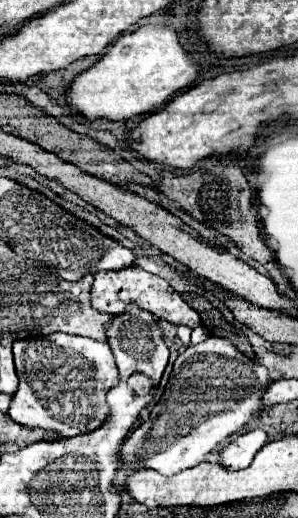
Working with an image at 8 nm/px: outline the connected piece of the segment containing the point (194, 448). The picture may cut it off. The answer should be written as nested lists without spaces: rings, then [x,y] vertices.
[[[209,336],[209,340],[197,344],[197,346],[187,346],[175,360],[171,378],[165,386],[165,392],[161,400],[153,406],[149,420],[141,424],[123,444],[119,456],[121,462],[129,464],[131,470],[137,468],[153,468],[165,476],[173,476],[181,470],[193,468],[199,462],[203,462],[215,446],[225,444],[229,438],[233,438],[235,432],[241,430],[249,420],[261,416],[263,404],[261,396],[265,394],[265,388],[269,388],[269,372],[261,368],[255,360],[239,352],[227,338],[217,338]]]

